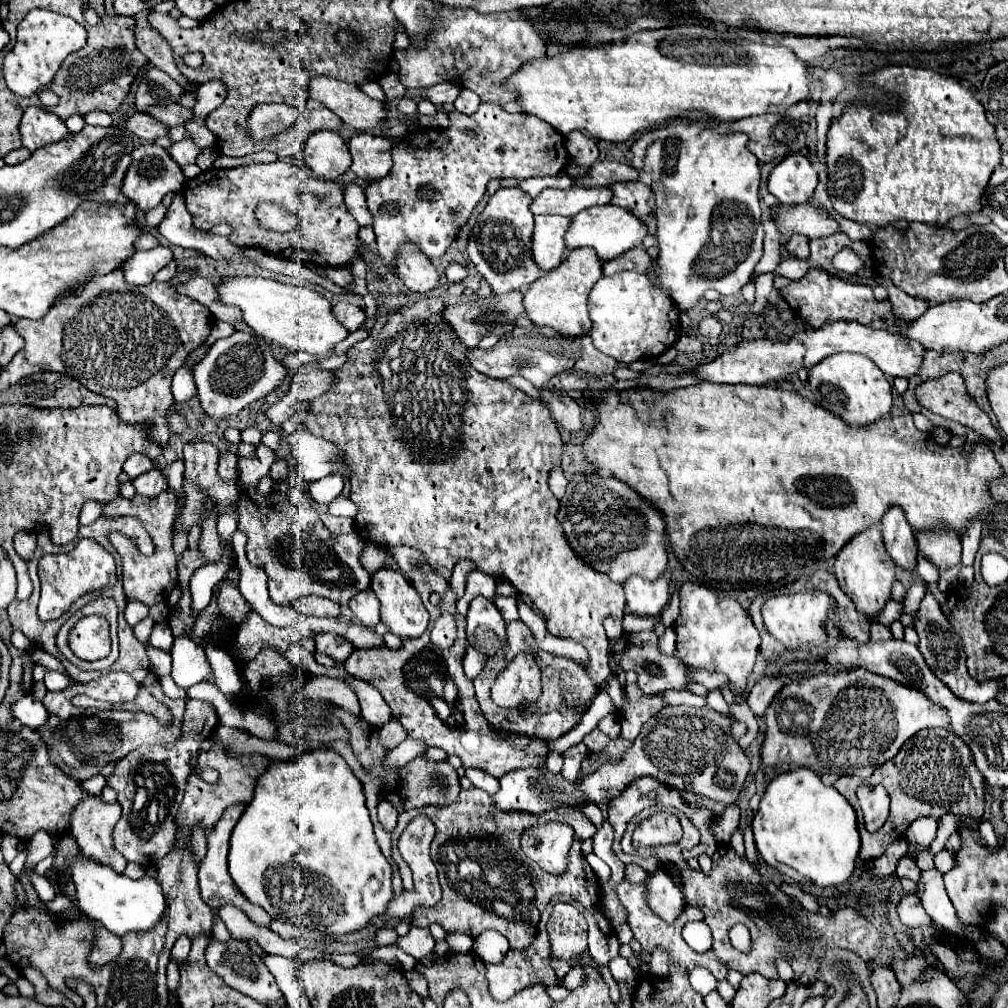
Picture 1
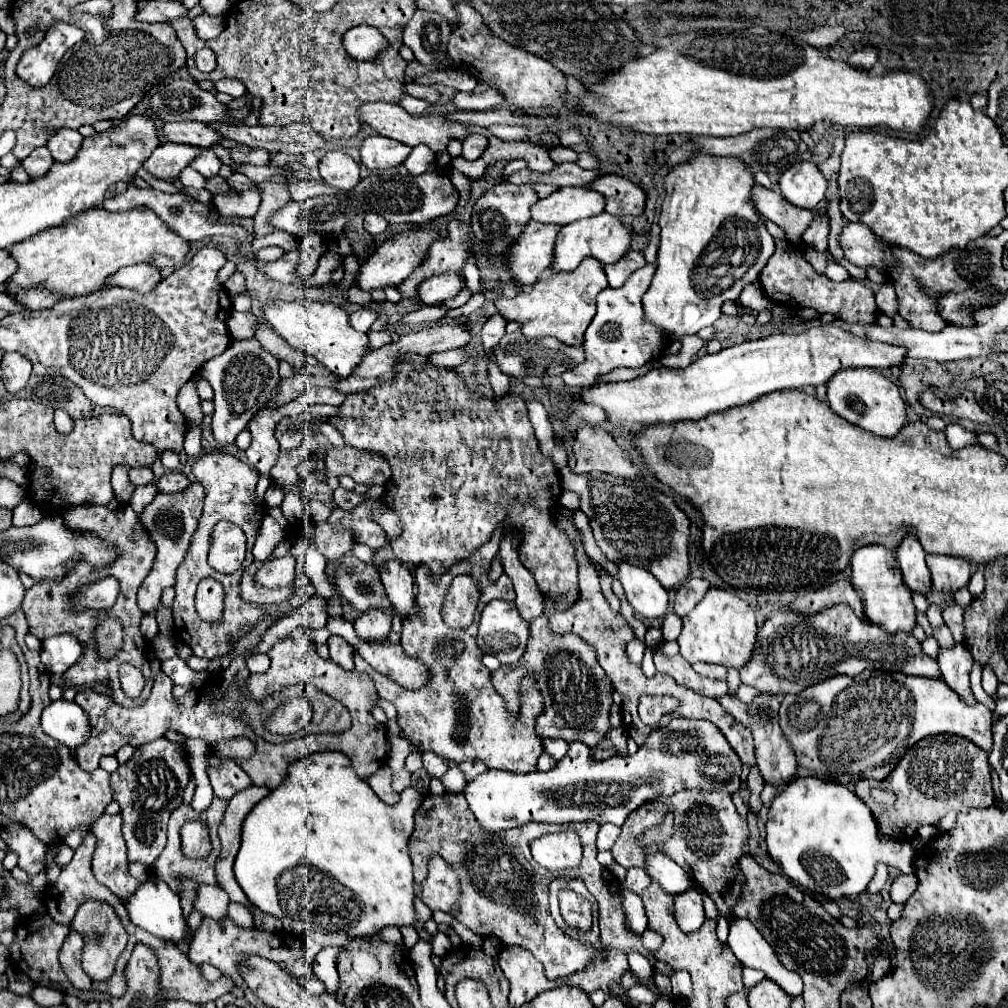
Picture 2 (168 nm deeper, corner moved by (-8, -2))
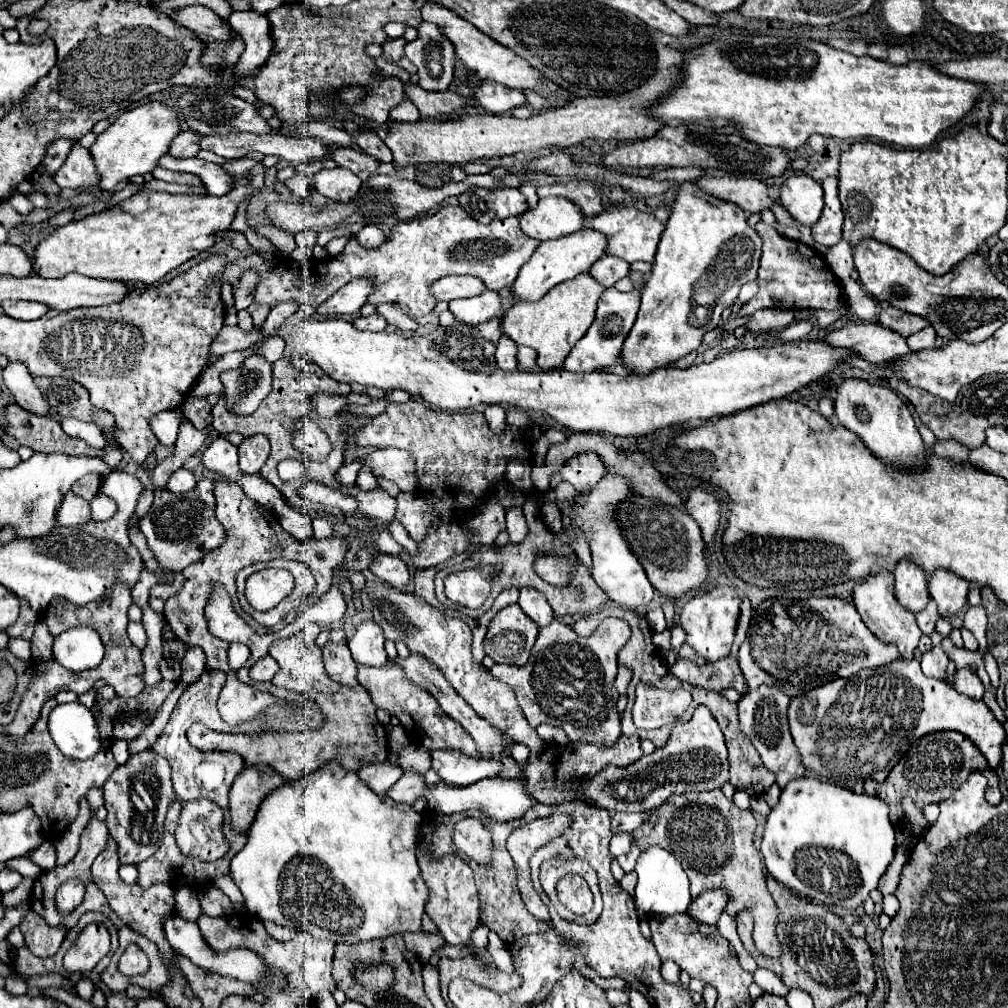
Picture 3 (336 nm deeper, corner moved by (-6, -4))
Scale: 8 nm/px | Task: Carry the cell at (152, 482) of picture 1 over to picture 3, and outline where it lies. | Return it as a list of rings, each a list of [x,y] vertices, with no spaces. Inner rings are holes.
[[[178,469],[176,473],[170,475],[170,481],[168,481],[166,489],[172,491],[172,493],[186,493],[186,491],[192,491],[194,485],[196,485],[196,479],[194,479],[192,471]]]

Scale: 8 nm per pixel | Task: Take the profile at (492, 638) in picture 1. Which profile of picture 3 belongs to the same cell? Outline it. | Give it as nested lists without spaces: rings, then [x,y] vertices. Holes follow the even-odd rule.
[[[514,603],[498,611],[492,619],[484,639],[484,651],[494,663],[522,667],[528,663],[536,635],[538,625]]]

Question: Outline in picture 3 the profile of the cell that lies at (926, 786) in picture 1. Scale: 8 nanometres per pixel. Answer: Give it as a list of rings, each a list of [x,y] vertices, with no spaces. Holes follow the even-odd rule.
[[[936,731],[936,733],[928,733],[928,735],[920,737],[916,743],[912,743],[908,753],[890,771],[890,775],[884,783],[866,781],[864,791],[872,797],[884,799],[890,807],[890,821],[894,825],[902,825],[902,821],[904,821],[904,811],[900,805],[902,797],[912,797],[920,809],[924,809],[924,805],[928,805],[928,803],[940,803],[942,799],[948,799],[948,795],[952,795],[952,791],[956,791],[956,787],[960,787],[960,783],[964,783],[968,773],[972,773],[974,769],[980,769],[988,777],[986,801],[990,805],[998,805],[1002,801],[1000,789],[998,789],[998,775],[994,769],[988,767],[988,761],[980,753],[980,749],[962,733]]]

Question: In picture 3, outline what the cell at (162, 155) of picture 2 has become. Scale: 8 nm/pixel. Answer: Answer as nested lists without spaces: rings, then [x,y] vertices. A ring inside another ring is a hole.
[[[182,131],[174,141],[172,141],[172,151],[168,151],[172,157],[180,157],[180,159],[188,159],[194,157],[200,151],[200,139],[202,135],[196,131]]]

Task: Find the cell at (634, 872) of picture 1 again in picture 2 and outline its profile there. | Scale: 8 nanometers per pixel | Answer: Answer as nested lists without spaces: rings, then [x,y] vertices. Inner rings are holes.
[[[632,867],[632,869],[628,869],[628,875],[626,875],[626,887],[630,889],[630,891],[634,891],[634,893],[642,893],[648,885],[650,885],[650,877],[648,877],[648,873],[644,871],[644,869],[638,869],[638,867]]]

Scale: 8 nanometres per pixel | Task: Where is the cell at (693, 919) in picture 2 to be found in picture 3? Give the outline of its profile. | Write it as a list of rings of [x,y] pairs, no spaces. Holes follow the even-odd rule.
[[[724,889],[704,891],[696,901],[692,901],[688,915],[692,915],[692,919],[700,919],[700,923],[716,925],[718,917],[722,915],[722,911],[728,905],[728,901],[730,901],[730,895]]]

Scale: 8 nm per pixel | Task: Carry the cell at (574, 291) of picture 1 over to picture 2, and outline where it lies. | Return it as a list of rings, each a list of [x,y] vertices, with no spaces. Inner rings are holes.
[[[586,257],[578,269],[568,273],[550,273],[528,291],[518,293],[518,297],[498,297],[494,305],[508,321],[520,321],[522,333],[526,333],[526,337],[552,335],[566,345],[582,345],[584,333],[596,313],[596,295],[606,287],[608,279],[604,275],[602,263],[594,257]]]

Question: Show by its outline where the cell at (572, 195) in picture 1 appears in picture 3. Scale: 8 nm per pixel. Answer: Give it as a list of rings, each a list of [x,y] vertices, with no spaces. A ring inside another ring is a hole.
[[[544,197],[538,205],[520,215],[520,229],[524,235],[536,241],[550,241],[584,227],[584,215],[568,203],[568,199]]]

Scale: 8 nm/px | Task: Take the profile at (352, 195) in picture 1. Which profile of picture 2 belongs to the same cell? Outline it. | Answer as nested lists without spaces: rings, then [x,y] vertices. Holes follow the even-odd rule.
[[[366,213],[366,217],[364,217],[364,229],[372,237],[376,237],[376,235],[380,235],[380,233],[384,233],[388,229],[388,221],[382,215],[378,215],[378,213]]]

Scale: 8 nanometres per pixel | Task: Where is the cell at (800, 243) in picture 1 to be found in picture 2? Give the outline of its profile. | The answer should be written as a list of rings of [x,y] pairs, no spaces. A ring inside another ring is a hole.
[[[822,215],[818,217],[818,221],[814,221],[814,225],[810,225],[810,229],[806,229],[806,233],[802,235],[802,241],[806,247],[812,247],[818,253],[824,253],[828,249],[828,217]]]

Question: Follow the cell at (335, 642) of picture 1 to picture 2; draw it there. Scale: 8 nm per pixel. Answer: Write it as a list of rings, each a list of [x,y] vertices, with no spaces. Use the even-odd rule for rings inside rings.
[[[330,635],[328,649],[330,649],[330,657],[332,657],[334,663],[338,663],[346,671],[354,669],[354,659],[352,659],[354,657],[354,647],[350,643],[346,643],[338,635]]]

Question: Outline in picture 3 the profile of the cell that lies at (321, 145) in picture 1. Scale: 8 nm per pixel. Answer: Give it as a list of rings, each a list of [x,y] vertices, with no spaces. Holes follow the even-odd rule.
[[[342,167],[322,169],[314,175],[314,187],[320,195],[336,203],[350,203],[360,189],[360,179]]]

